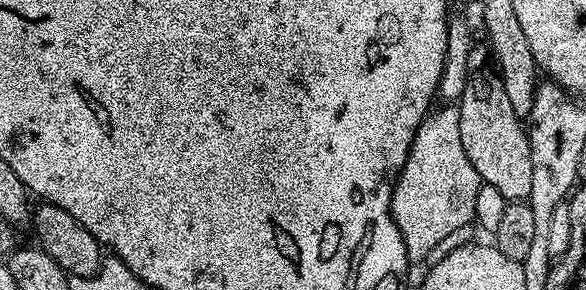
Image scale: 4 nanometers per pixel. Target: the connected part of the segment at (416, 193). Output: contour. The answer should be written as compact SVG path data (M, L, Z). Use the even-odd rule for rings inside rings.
M452 103L444 106L431 110L418 127L390 202L390 214L414 263L475 218L476 197L482 184L460 139L459 109Z

